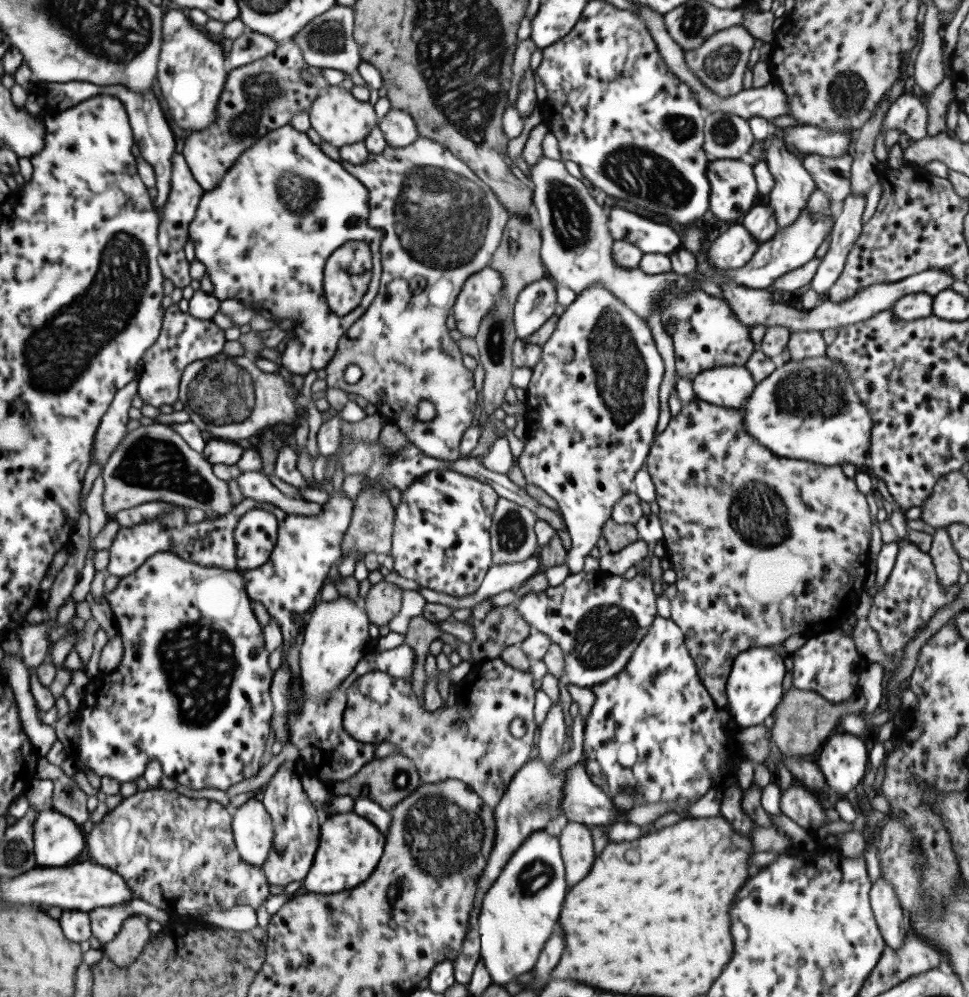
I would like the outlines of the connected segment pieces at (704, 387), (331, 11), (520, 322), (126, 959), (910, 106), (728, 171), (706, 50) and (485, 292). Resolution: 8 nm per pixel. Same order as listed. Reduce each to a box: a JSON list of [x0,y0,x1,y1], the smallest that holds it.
[[691,364,755,408],[292,3,365,86],[513,276,558,339],[102,915,151,966],[882,92,928,142],[706,159,761,224],[683,25,755,98],[452,266,503,338]]

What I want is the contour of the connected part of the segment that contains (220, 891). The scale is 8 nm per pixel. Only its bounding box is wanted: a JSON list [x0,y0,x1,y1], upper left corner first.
[85,788,270,915]

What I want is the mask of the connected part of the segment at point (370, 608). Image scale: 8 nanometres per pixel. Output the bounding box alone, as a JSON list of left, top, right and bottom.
[361,581,405,625]

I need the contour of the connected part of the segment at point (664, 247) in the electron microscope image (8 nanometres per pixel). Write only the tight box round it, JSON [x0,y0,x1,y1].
[608,208,681,255]

